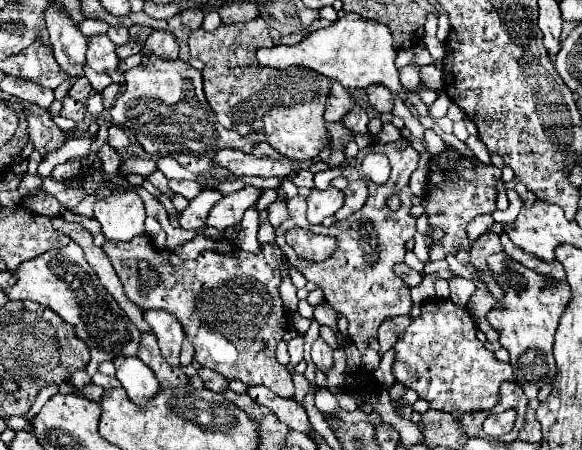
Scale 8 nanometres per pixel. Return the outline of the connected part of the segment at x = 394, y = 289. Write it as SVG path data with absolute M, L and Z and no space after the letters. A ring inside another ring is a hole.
M399 138L395 142L387 144L369 144L365 150L359 150L357 164L355 168L361 170L361 158L369 152L381 152L389 158L391 162L391 178L383 186L375 186L365 174L361 174L363 182L367 182L369 188L369 198L363 206L363 210L351 214L351 218L345 218L343 222L335 222L331 228L325 228L323 234L335 236L337 240L337 250L331 258L323 262L309 262L285 242L285 226L295 226L295 216L291 214L291 220L285 222L281 228L277 228L277 246L287 254L289 264L299 268L303 276L309 282L315 282L323 294L325 302L335 312L341 312L349 320L349 338L357 344L361 352L367 350L367 342L377 336L377 328L385 318L401 316L411 312L411 296L407 284L393 272L393 266L397 262L403 262L405 256L405 242L413 238L415 234L415 218L409 214L411 210L411 198L413 192L409 190L409 178L417 168L419 154L411 148L407 138ZM399 194L401 198L401 208L397 212L391 212L387 208L387 198Z

